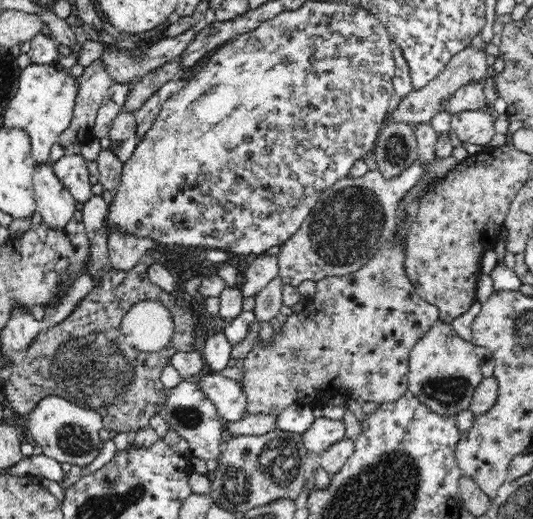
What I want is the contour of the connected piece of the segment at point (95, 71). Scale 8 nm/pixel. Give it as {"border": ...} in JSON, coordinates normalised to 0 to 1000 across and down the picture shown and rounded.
{"border":[[[182,114],[161,129],[152,146],[143,148],[143,158],[146,158],[146,183],[135,214],[135,233],[131,245],[116,252],[109,268],[126,295],[141,276],[156,281],[178,266],[173,249],[184,208],[206,185],[205,171],[216,156],[203,143],[195,119]]]}

